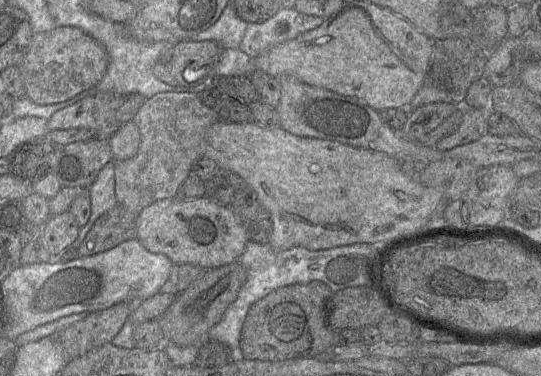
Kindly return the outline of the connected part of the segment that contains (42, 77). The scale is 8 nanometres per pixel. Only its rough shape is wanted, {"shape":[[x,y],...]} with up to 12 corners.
{"shape":[[76,27],[33,35],[18,64],[39,105],[97,85],[108,55]]}

